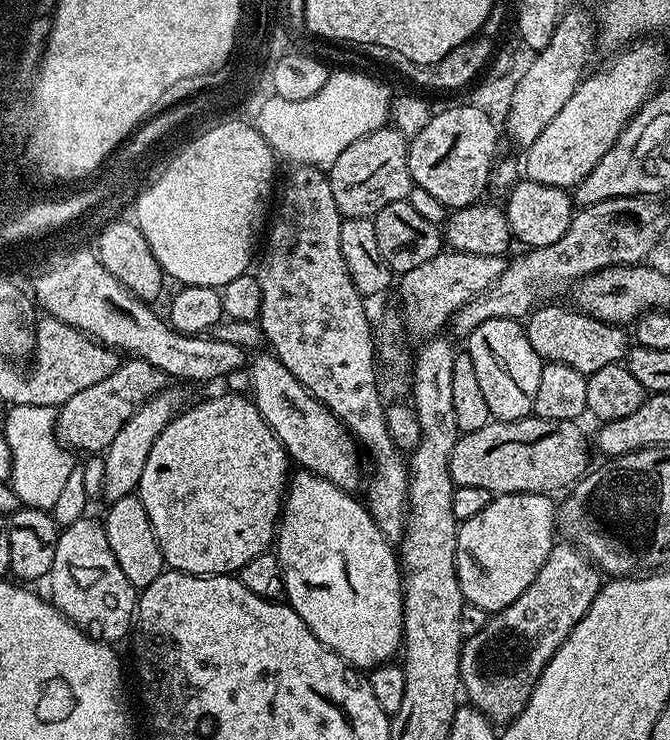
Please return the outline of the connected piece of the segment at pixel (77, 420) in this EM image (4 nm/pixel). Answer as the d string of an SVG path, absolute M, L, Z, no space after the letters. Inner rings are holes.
M128 358L119 364L110 374L106 374L106 378L102 378L102 382L94 382L94 386L86 386L86 390L78 390L78 394L74 394L74 398L70 398L66 403L59 405L56 414L56 437L60 443L67 446L69 449L77 450L81 448L82 451L88 452L84 454L100 454L103 453L105 448L110 446L110 442L114 442L114 437L118 435L118 430L122 430L122 426L136 413L136 409L141 408L152 396L161 391L165 387L166 377L163 372L159 372L154 366L150 366L150 362L141 360L139 358Z

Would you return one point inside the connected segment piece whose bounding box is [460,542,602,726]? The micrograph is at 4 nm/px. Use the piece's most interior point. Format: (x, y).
(500, 664)

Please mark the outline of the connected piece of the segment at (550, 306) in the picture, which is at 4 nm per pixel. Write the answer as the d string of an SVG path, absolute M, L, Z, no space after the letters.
M548 302L537 307L527 317L526 331L530 346L549 364L574 366L574 370L591 374L602 366L621 363L628 355L630 336L619 324L607 324L575 307L563 308L560 302Z

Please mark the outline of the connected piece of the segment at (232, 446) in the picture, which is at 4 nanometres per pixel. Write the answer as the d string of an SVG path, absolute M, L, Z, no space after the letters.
M216 396L181 411L158 434L158 442L154 442L150 458L146 458L138 495L146 514L150 514L150 526L154 526L169 569L189 572L191 576L236 574L250 558L273 547L290 479L290 457L255 403L244 396Z

